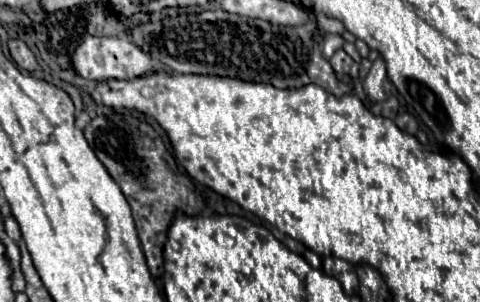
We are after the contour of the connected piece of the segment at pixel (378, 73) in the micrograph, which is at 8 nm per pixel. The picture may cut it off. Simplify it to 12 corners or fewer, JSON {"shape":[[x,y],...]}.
{"shape":[[382,59],[372,63],[364,79],[370,101],[384,101],[382,89],[386,65]]}

